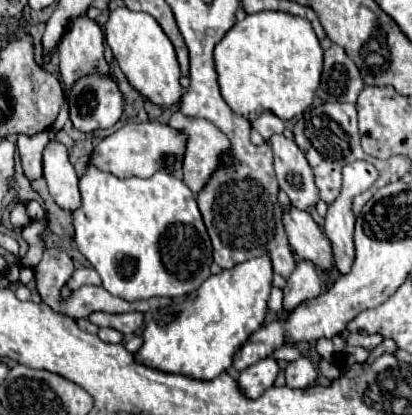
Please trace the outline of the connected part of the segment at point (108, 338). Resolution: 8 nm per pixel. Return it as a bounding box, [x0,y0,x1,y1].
[98,327,124,343]

